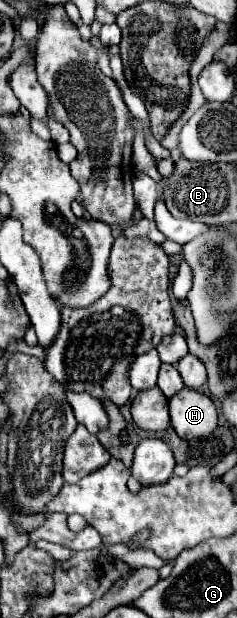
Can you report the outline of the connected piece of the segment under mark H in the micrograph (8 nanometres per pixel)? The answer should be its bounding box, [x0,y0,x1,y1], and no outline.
[168,387,216,439]

